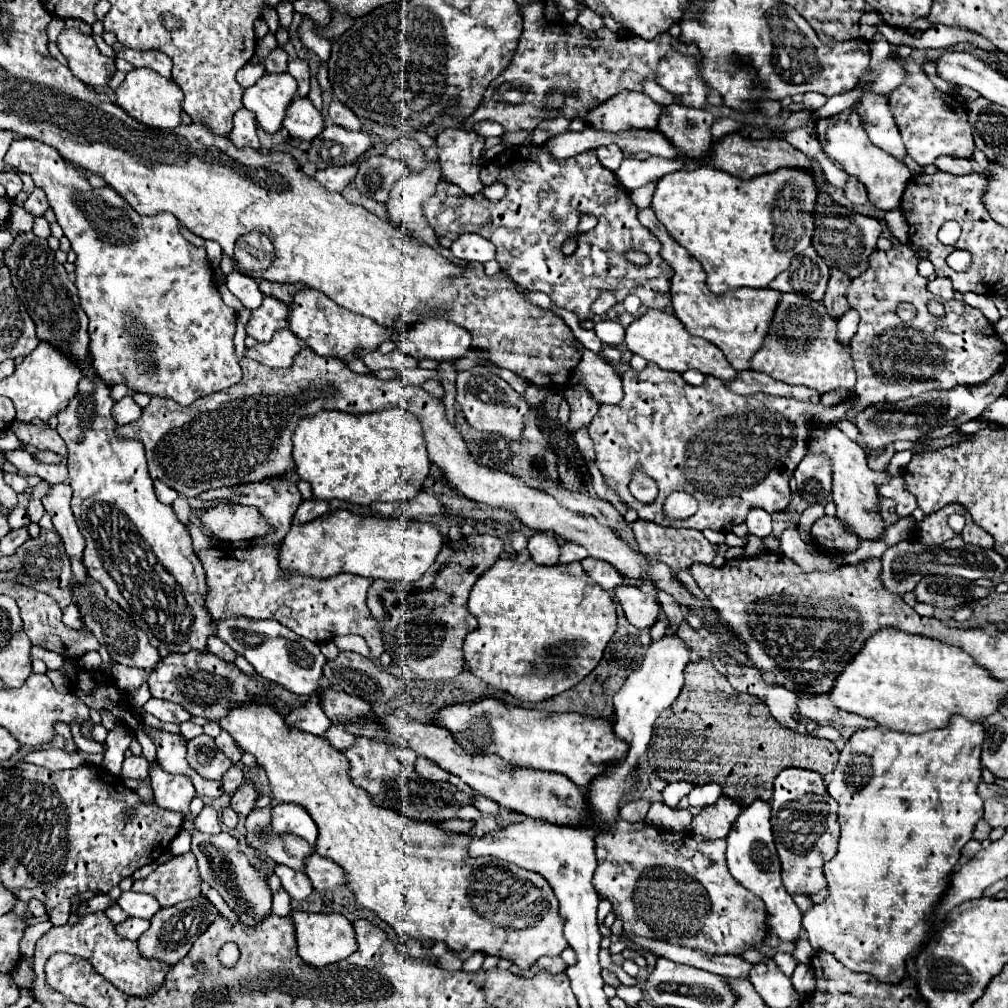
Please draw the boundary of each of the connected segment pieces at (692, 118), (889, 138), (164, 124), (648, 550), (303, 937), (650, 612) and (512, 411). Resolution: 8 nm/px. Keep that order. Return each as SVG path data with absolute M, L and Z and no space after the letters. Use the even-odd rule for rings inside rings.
M664 105L664 111L658 119L658 129L664 133L664 137L668 137L668 141L672 141L680 155L700 163L712 145L712 121L714 117L708 111L682 105Z
M864 93L864 97L854 105L854 109L860 113L872 143L876 143L880 149L884 149L896 159L908 157L886 97Z
M148 69L130 71L124 83L116 89L116 103L136 121L156 129L174 129L176 125L180 125L182 101L184 97L172 79L164 79L162 75L156 75L156 71Z
M636 519L632 523L632 529L634 529L634 535L636 535L640 551L644 555L648 555L650 559L656 559L656 561L662 561L662 563L670 565L672 571L674 571L674 575L676 575L678 569L690 567L696 561L700 561L700 563L712 563L712 559L714 559L714 547L702 535L702 531L664 527L664 525L658 525L658 523L648 523L644 519Z
M294 911L292 921L296 925L296 941L298 941L298 955L314 967L326 967L338 963L356 951L356 933L352 923L338 913L302 913Z
M620 585L616 587L614 599L620 601L626 619L638 629L650 629L660 617L658 599L646 591L640 591L638 587Z
M478 365L466 371L460 371L456 377L456 401L464 411L466 421L486 433L500 433L508 439L522 439L526 413L530 411L528 403L520 393L516 393L502 377L494 375L488 367Z

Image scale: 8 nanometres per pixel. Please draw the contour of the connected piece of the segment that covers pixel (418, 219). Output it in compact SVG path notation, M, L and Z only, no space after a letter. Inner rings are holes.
M430 163L430 167L424 169L422 173L408 173L406 177L402 177L402 179L396 183L396 187L394 187L392 193L390 193L390 199L388 199L388 203L386 203L388 217L390 217L390 221L392 221L394 225L398 225L398 227L402 227L404 231L408 231L410 237L414 237L416 241L420 241L420 243L424 243L424 245L436 249L436 251L438 251L442 257L446 257L450 263L460 263L460 261L452 255L452 251L450 251L448 247L442 247L442 245L438 243L438 235L432 231L432 227L428 227L428 221L424 219L422 205L424 205L428 199L432 199L432 195L435 195L435 191L436 167L434 167L432 163Z

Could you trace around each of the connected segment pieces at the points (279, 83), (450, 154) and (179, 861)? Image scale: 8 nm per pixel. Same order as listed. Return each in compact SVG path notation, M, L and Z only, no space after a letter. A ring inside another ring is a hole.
M264 73L244 91L244 107L256 113L256 121L268 133L282 129L284 111L296 95L296 79L290 73Z
M444 129L436 135L436 147L442 165L442 179L462 187L466 195L482 191L478 173L484 137L470 129Z
M188 851L158 865L148 877L134 881L132 889L152 895L162 907L170 907L180 901L196 899L200 885L202 879L198 875L196 857Z

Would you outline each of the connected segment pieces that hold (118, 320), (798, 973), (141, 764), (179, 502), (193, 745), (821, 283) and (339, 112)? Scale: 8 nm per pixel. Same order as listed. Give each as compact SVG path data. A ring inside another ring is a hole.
M14 139L10 149L8 149L8 153L6 153L6 157L4 157L4 161L8 165L14 165L18 171L30 173L34 183L44 189L44 193L48 197L48 203L50 203L50 207L56 213L56 221L64 229L64 235L68 237L68 241L72 245L72 251L76 253L76 263L74 263L74 267L76 267L76 271L74 271L76 273L76 287L78 287L82 309L86 311L86 315L90 319L90 327L88 327L88 331L90 331L90 355L92 355L96 373L106 383L118 385L118 383L126 381L130 391L142 391L142 393L148 393L148 395L160 395L160 397L174 399L180 405L192 405L198 397L204 397L204 395L228 389L228 387L236 385L242 379L242 371L240 371L238 359L234 355L236 311L232 311L230 307L224 305L224 301L222 301L222 297L218 293L218 287L214 283L214 271L212 271L212 265L208 263L204 247L194 247L192 243L188 243L180 235L180 225L170 213L160 213L160 215L154 215L154 217L136 215L136 219L134 219L132 207L112 187L102 187L102 189L90 187L88 179L80 171L76 171L72 165L68 165L54 147L50 147L46 143L40 143L40 141L34 141L34 139Z
M798 965L794 975L792 975L792 983L794 983L794 989L800 993L800 997L810 995L812 987L816 985L816 979L812 975L812 967L810 965Z
M128 755L122 763L120 775L124 779L144 779L144 777L148 777L148 761L142 755L140 757Z
M178 497L174 503L172 503L178 519L184 523L184 525L190 525L190 515L192 515L192 509L188 505L188 501L184 497Z
M200 735L188 741L188 763L204 779L216 779L216 781L222 779L222 775L232 767L230 759L216 749L214 739L208 735Z
M808 247L802 255L792 259L790 269L782 271L770 287L776 291L794 291L810 295L810 299L822 299L828 283L828 265L820 255L816 255L814 247Z
M334 101L334 103L330 105L328 117L330 117L336 125L340 125L340 127L344 127L344 129L348 129L348 131L362 131L360 119L358 119L346 105L342 105L340 101Z

